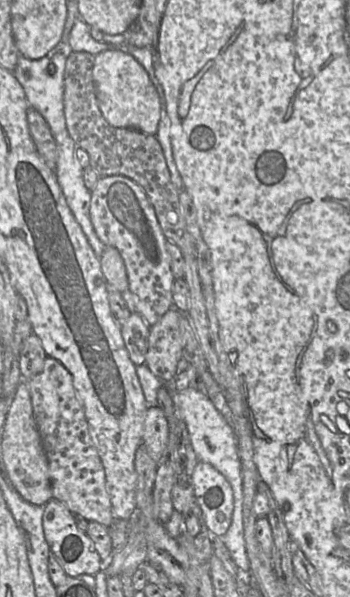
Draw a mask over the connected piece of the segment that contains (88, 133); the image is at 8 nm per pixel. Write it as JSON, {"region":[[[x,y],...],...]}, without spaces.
{"region":[[[70,52],[64,70],[64,116],[70,137],[77,147],[85,150],[90,167],[100,177],[123,175],[138,183],[154,206],[158,222],[166,238],[180,247],[183,256],[195,256],[194,237],[188,231],[180,203],[179,190],[172,182],[170,170],[158,135],[132,128],[114,127],[104,118],[97,102],[92,76],[95,55]]]}

